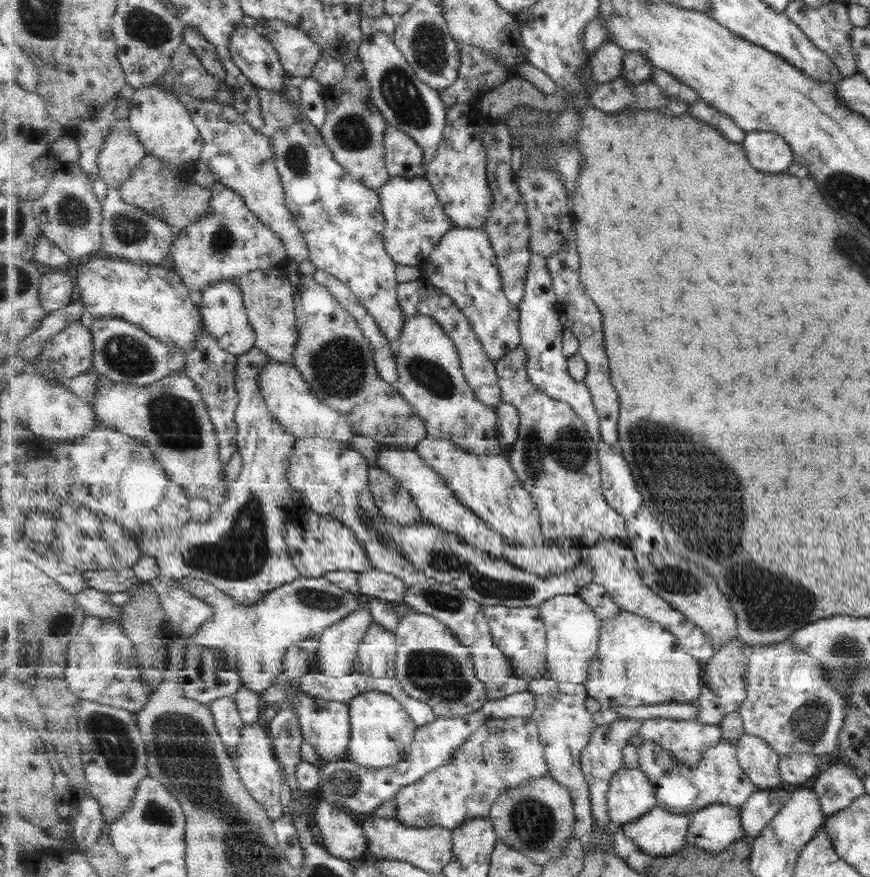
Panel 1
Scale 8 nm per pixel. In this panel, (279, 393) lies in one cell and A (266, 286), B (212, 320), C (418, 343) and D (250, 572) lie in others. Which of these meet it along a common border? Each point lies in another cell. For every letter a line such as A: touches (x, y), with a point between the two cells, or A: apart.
A: touches (281, 361)
B: apart
C: apart
D: touches (267, 403)

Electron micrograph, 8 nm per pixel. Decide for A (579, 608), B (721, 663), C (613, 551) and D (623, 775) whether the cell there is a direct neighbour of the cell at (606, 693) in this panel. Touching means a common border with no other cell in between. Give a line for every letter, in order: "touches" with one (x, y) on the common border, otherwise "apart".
A: touches (596, 653)
B: touches (700, 684)
C: touches (665, 629)
D: apart

